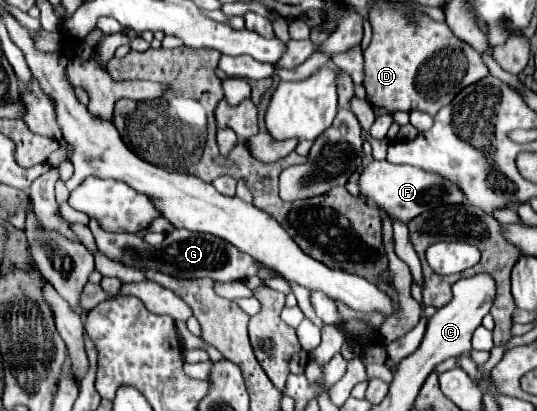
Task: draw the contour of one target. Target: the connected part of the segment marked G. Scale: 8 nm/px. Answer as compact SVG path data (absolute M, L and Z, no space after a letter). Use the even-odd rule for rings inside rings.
M95 218L89 220L89 228L93 230L97 248L111 256L111 260L119 260L131 268L153 268L167 272L177 278L215 278L221 282L233 282L243 280L247 276L257 274L257 264L251 256L239 252L233 244L227 244L225 240L219 240L211 234L195 234L189 230L173 230L165 236L165 240L159 244L159 248L151 248L143 242L139 236L127 236L127 234L111 234L99 228L99 222Z

